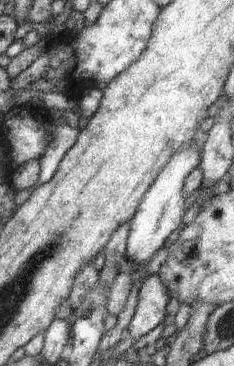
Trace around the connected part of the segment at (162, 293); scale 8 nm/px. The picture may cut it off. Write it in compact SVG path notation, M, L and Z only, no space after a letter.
M147 274L142 280L138 303L127 328L129 336L138 340L163 323L169 299L170 292L166 289L163 279L157 275Z

